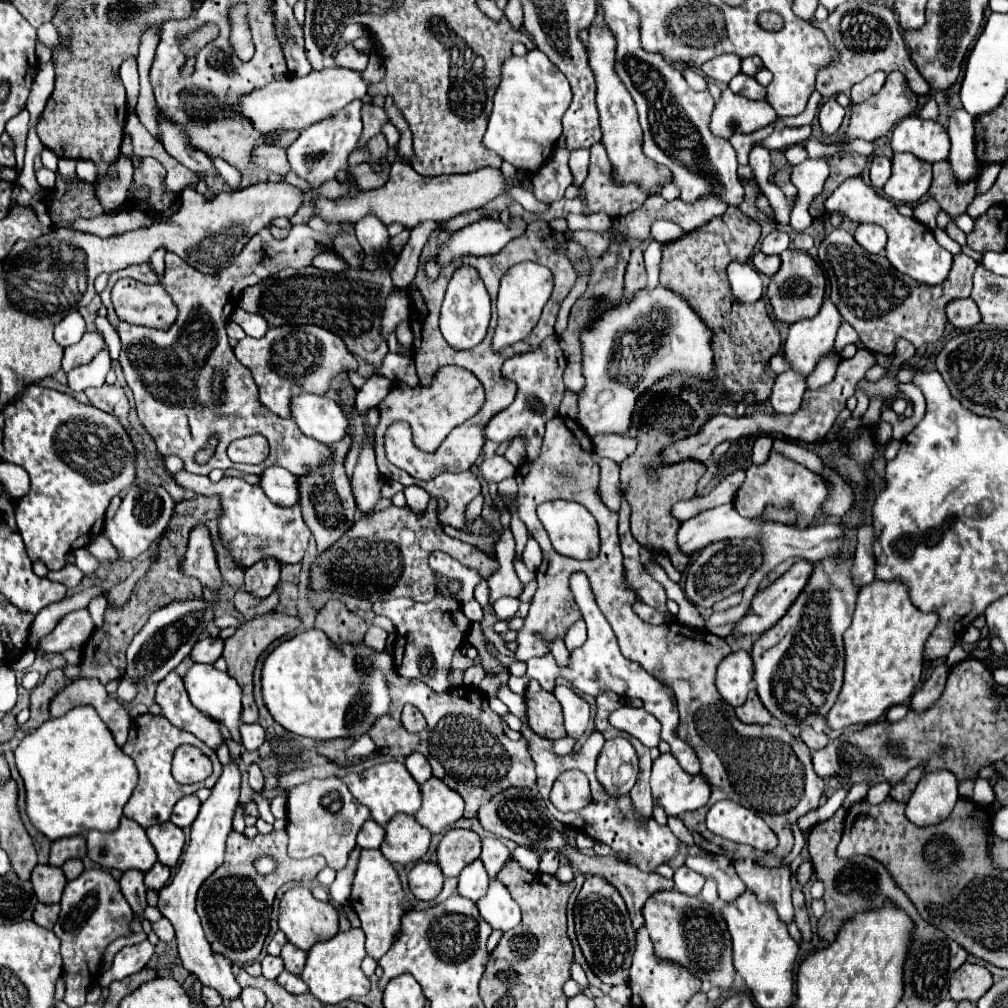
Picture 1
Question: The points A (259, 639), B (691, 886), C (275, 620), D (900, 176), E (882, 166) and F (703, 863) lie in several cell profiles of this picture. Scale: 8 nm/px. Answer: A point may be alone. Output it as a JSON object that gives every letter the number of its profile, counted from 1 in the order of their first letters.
{"A":1,"B":2,"C":1,"D":3,"E":4,"F":5}

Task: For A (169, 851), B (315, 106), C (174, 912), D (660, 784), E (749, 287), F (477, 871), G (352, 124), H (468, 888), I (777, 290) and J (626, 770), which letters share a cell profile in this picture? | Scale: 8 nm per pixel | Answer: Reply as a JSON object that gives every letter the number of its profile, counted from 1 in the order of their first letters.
{"A":1,"B":2,"C":3,"D":4,"E":5,"F":6,"G":7,"H":6,"I":8,"J":9}

